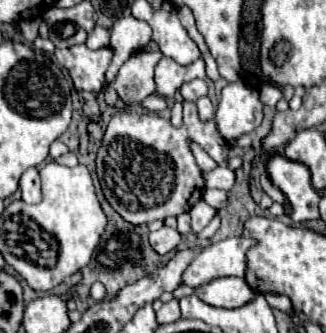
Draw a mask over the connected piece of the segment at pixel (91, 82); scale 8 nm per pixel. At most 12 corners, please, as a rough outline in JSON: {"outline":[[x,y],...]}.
{"outline":[[55,49],[75,89],[97,93],[111,49]]}

